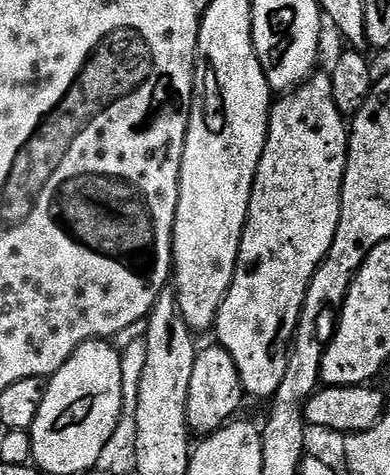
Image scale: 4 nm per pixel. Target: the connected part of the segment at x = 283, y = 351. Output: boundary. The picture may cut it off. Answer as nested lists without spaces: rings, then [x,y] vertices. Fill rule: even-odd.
[[[314,73],[301,84],[300,87],[282,94],[281,99],[272,104],[269,113],[269,136],[263,149],[263,157],[257,166],[257,172],[253,178],[253,192],[249,198],[249,222],[245,224],[245,232],[241,238],[241,252],[237,258],[237,268],[233,283],[229,286],[229,291],[225,295],[223,305],[217,314],[215,332],[217,331],[216,342],[231,353],[235,365],[239,369],[241,386],[246,396],[254,395],[257,399],[268,400],[279,389],[279,384],[283,382],[283,373],[287,373],[287,361],[289,360],[289,349],[293,341],[293,334],[297,331],[297,322],[303,309],[303,301],[307,289],[311,285],[313,275],[317,271],[317,266],[325,260],[325,254],[331,249],[331,241],[335,237],[335,229],[339,225],[339,213],[341,212],[341,186],[345,176],[345,166],[349,156],[349,127],[346,116],[335,105],[333,100],[333,86],[329,80],[329,75]]]

